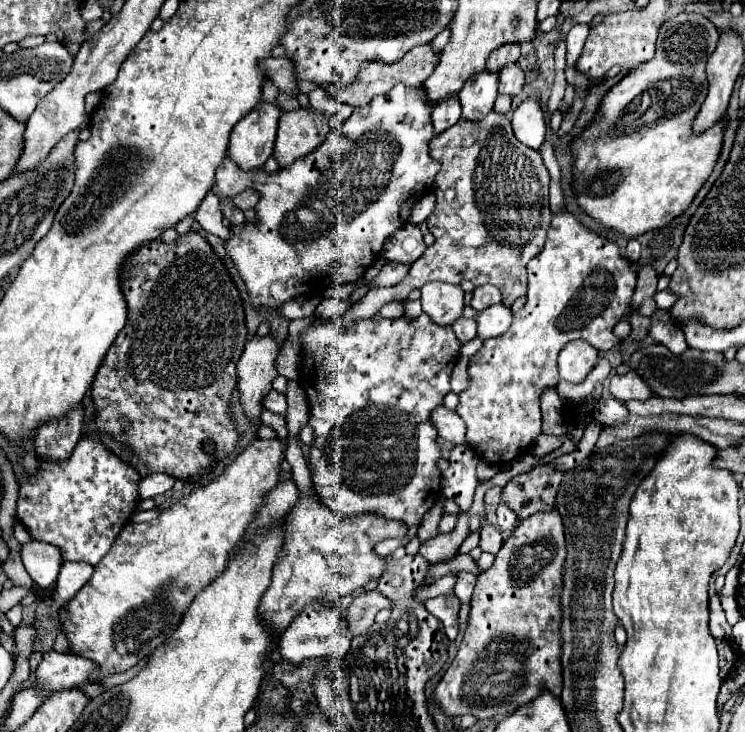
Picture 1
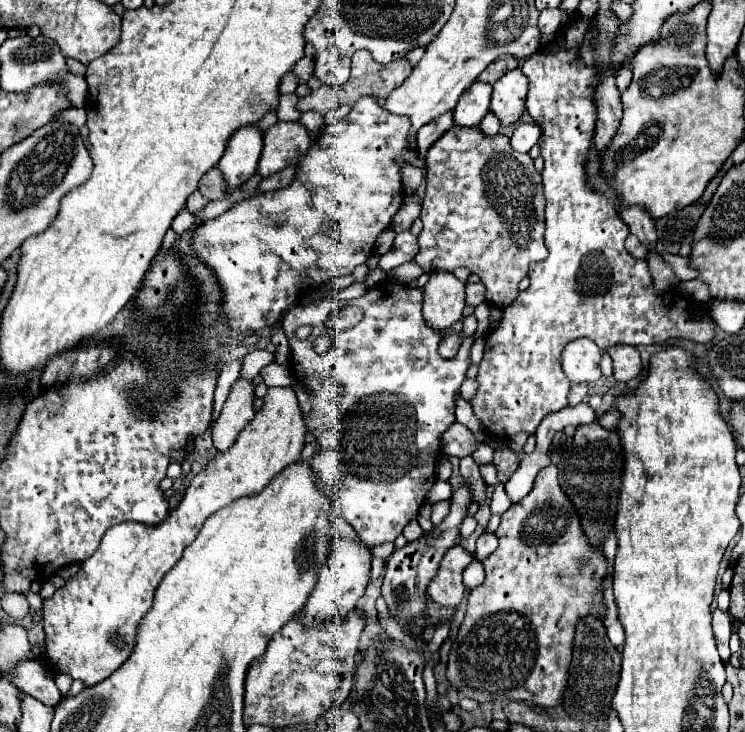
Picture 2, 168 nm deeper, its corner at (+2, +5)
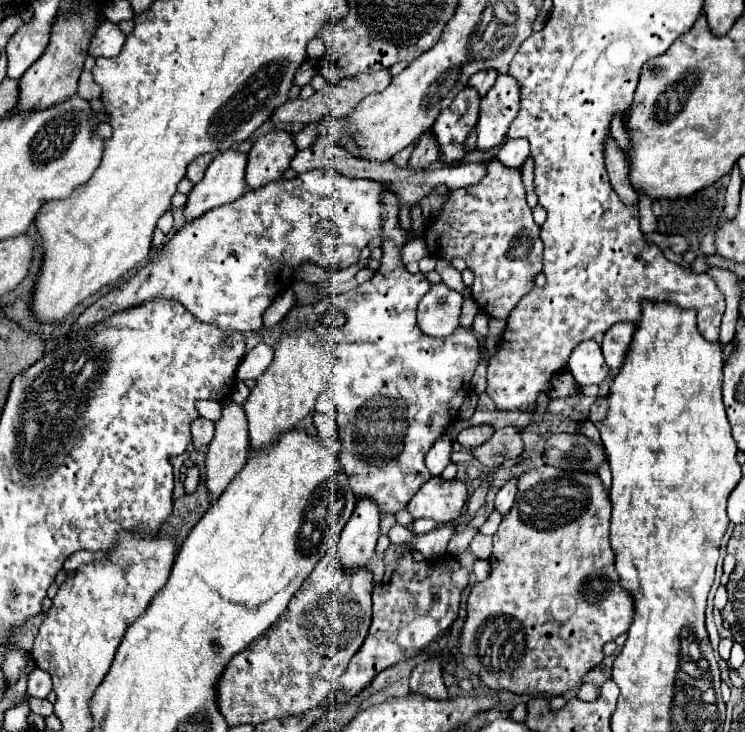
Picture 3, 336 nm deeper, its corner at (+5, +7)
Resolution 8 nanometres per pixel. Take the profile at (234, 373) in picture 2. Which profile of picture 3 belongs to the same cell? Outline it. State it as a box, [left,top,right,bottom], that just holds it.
[198,401,222,421]

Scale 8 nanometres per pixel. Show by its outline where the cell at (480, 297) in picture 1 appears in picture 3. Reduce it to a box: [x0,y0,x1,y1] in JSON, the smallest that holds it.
[436,259,464,293]

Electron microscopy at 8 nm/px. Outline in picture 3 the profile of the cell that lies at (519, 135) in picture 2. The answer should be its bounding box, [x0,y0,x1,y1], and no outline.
[498,139,530,171]

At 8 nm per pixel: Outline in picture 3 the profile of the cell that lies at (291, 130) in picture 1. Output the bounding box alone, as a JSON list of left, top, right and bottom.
[246,131,296,189]

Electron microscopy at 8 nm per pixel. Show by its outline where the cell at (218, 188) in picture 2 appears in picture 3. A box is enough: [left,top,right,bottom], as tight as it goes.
[186,155,214,183]

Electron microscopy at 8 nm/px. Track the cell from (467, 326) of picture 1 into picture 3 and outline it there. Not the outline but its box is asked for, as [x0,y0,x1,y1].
[474,311,490,337]

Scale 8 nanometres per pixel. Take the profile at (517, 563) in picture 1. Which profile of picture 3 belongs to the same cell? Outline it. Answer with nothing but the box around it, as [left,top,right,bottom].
[460,465,634,695]

